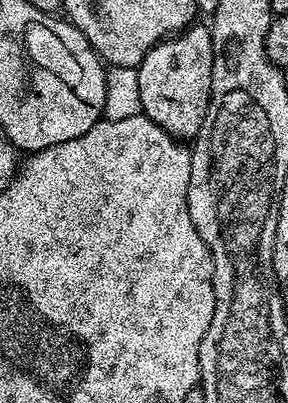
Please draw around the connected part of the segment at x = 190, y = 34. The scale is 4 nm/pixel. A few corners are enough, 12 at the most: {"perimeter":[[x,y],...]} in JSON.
{"perimeter":[[193,23],[135,68],[144,116],[199,135],[212,98],[211,28]]}

